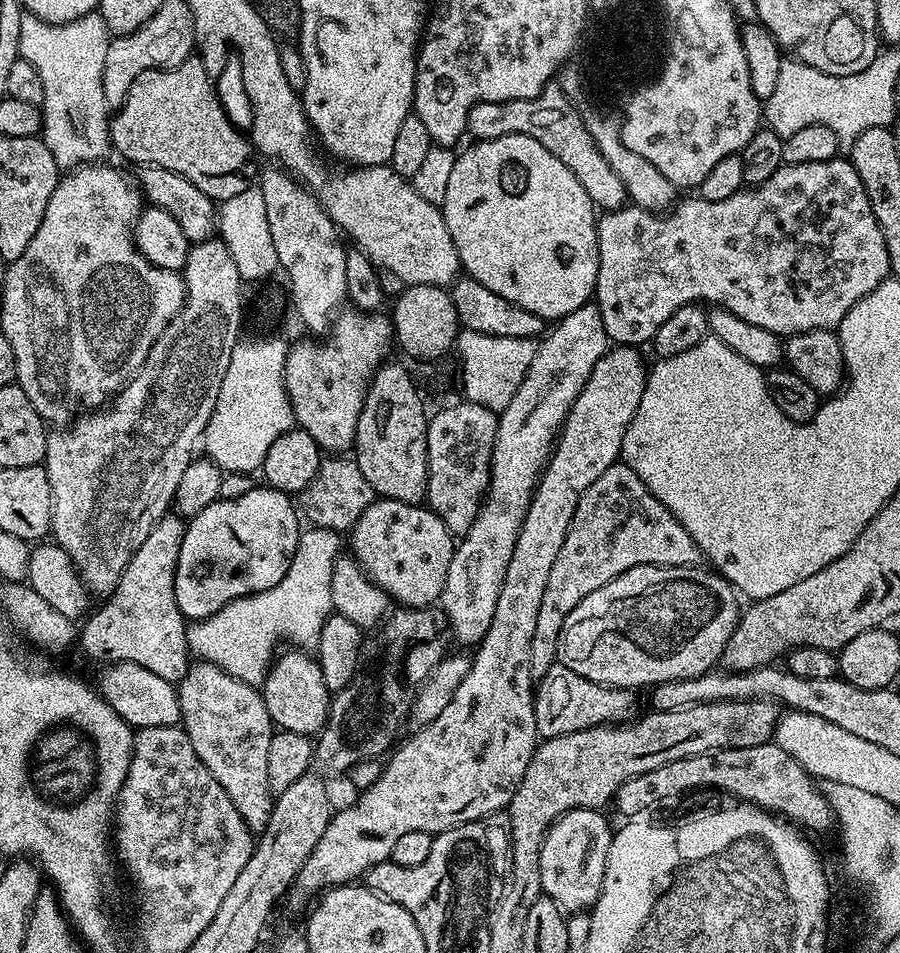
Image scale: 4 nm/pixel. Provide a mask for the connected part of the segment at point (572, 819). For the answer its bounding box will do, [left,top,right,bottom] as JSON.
[542,808,613,913]

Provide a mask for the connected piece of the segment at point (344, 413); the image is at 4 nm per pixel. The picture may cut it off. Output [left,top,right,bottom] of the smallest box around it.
[284,306,394,454]

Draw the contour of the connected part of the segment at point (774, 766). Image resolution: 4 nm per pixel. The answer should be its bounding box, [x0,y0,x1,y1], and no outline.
[614,742,834,832]

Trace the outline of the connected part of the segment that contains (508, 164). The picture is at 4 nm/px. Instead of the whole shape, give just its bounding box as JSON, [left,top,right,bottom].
[442,134,598,322]

